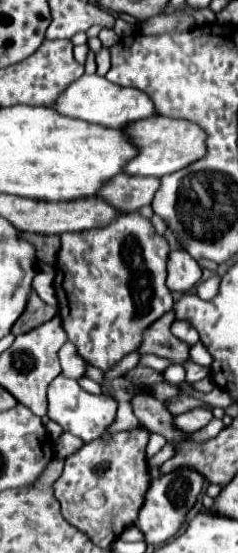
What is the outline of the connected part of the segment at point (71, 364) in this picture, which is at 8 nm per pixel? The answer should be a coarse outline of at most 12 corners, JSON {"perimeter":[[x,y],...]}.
{"perimeter":[[70,340],[58,350],[62,374],[76,380],[84,360]]}

